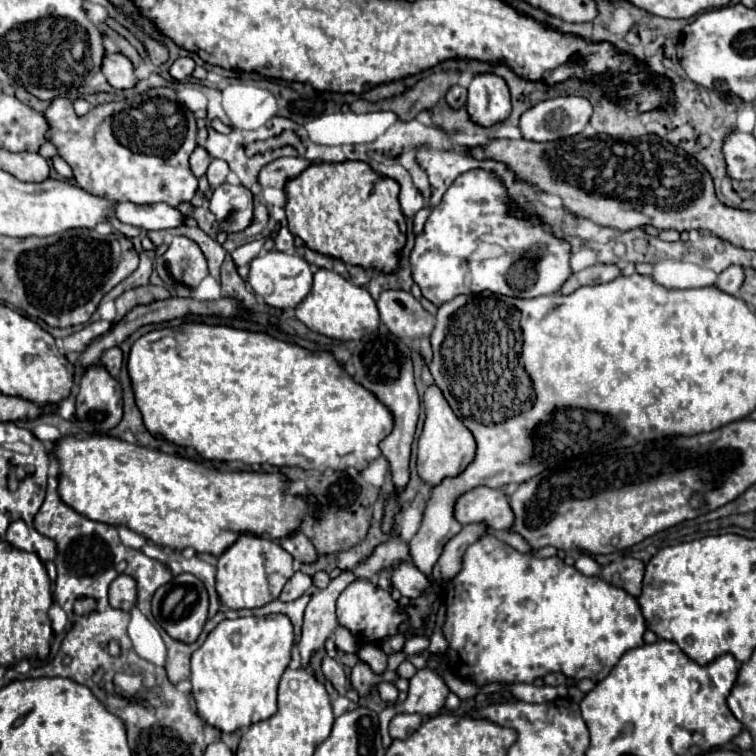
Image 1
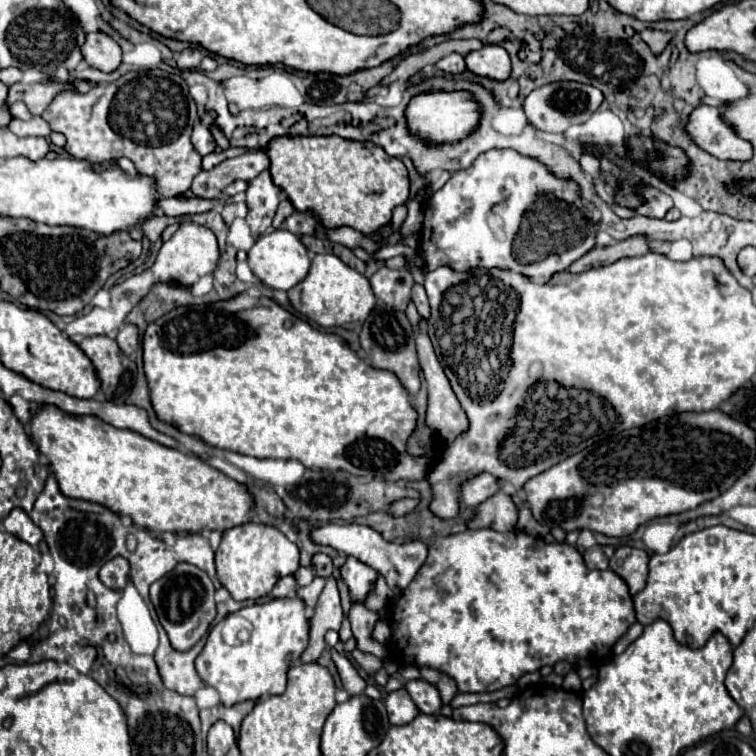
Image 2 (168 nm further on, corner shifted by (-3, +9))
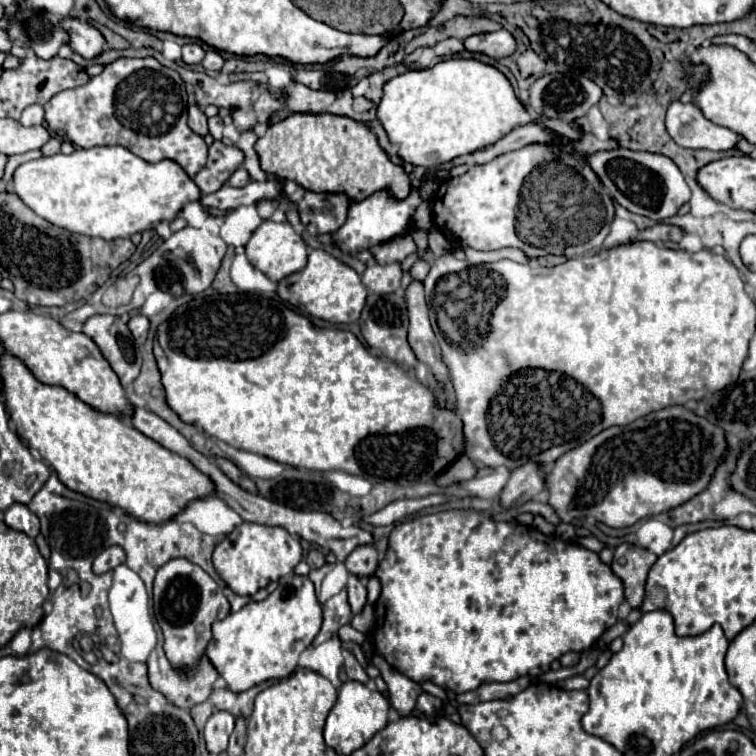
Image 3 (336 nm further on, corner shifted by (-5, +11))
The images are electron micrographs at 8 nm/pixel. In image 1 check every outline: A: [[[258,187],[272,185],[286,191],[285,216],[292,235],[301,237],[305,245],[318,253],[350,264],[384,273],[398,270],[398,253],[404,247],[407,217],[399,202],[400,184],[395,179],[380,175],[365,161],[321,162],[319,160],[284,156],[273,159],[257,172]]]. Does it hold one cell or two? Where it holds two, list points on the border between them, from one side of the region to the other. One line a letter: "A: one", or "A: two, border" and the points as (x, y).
A: two, border (314, 160), (298, 174), (290, 178), (284, 186)

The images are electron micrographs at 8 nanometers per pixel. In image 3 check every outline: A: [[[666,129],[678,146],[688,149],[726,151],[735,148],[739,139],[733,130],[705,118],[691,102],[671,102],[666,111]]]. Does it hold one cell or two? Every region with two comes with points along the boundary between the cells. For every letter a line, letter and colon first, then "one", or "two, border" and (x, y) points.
A: one

